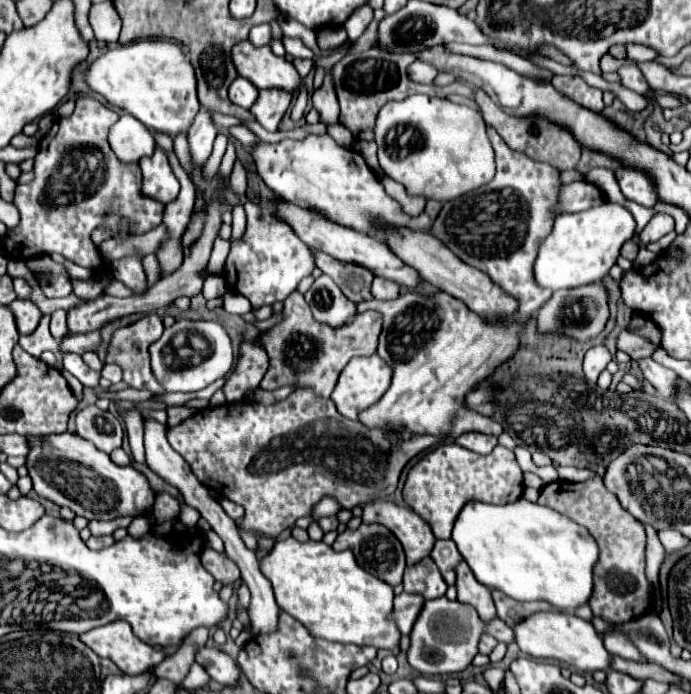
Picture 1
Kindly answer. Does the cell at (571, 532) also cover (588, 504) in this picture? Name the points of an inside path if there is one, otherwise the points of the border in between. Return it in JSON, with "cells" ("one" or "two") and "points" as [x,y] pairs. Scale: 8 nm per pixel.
{"cells":"two","points":[[537,502],[540,505],[562,512],[572,521],[586,527],[598,544],[598,560],[593,566],[593,589],[587,604]]}

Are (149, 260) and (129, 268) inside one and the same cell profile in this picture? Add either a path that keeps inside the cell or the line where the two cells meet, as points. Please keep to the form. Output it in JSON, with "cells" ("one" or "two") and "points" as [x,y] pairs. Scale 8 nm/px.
{"cells":"two","points":[[142,256],[141,262],[144,271],[146,272],[147,280],[150,287]]}

